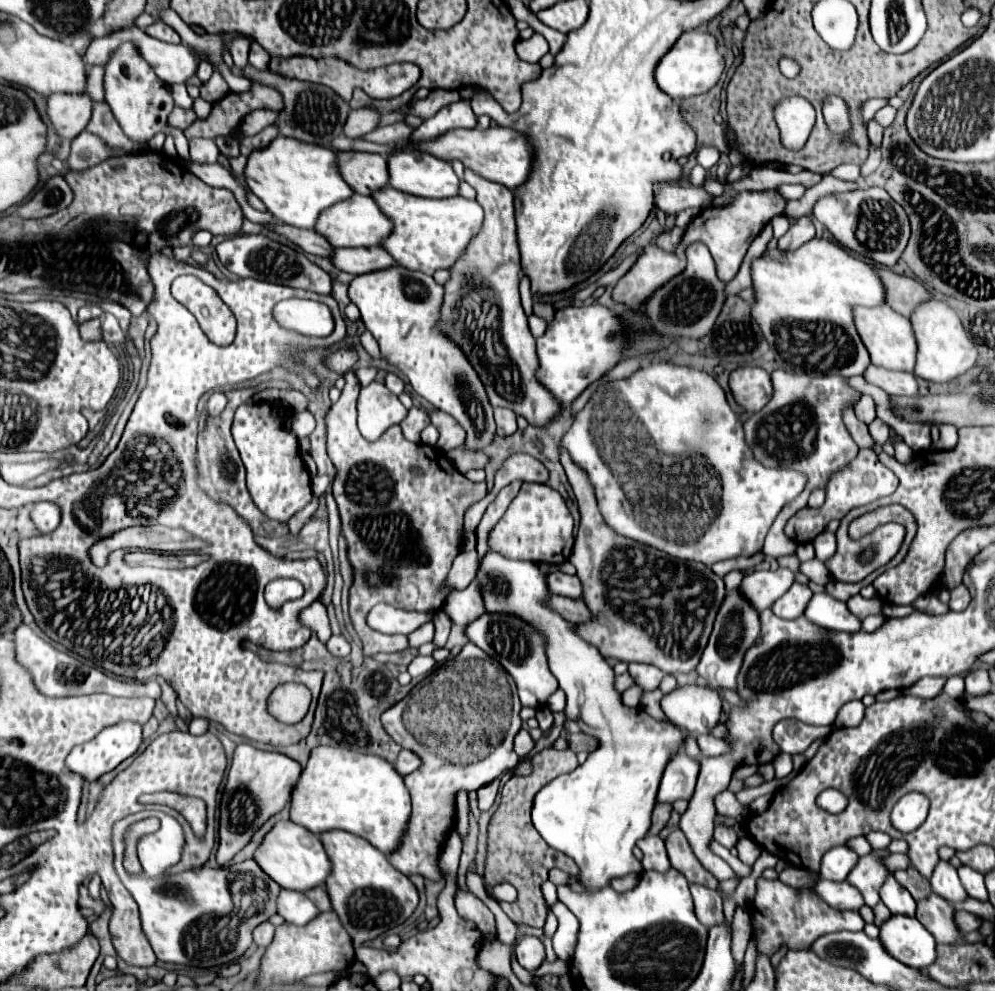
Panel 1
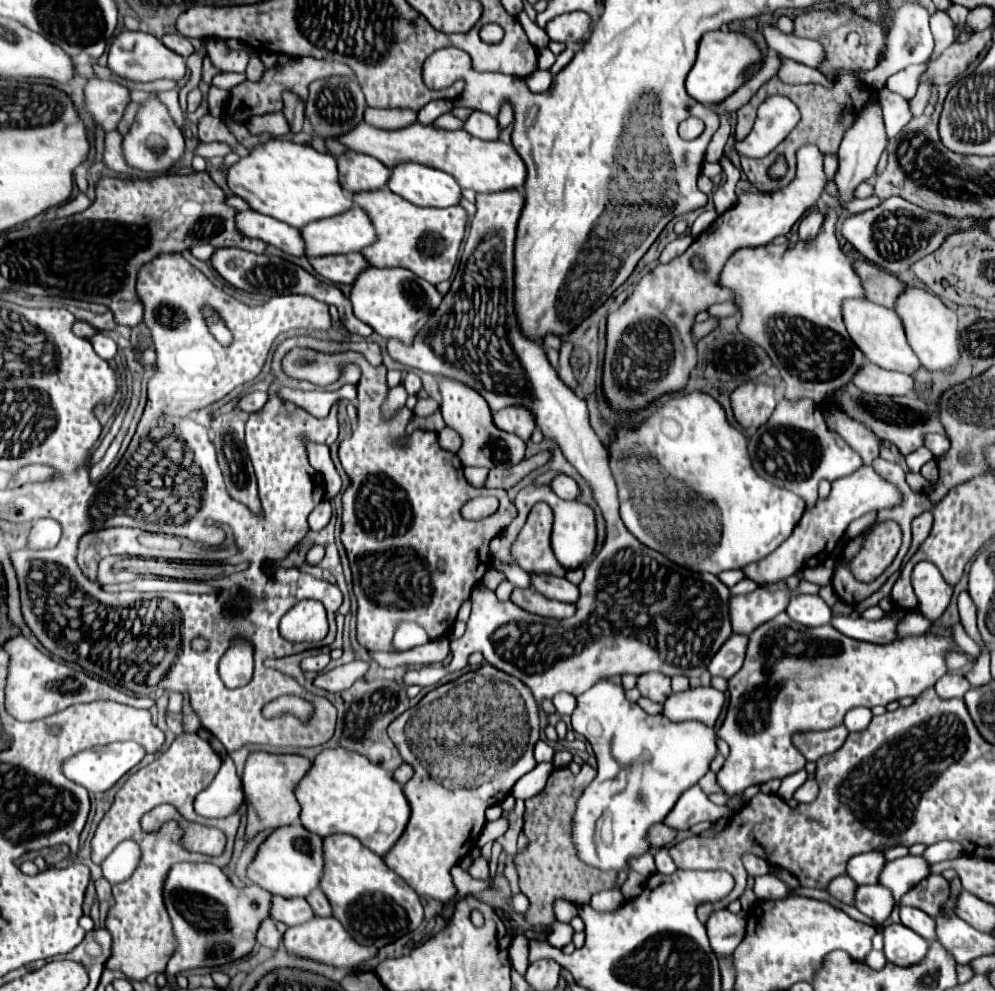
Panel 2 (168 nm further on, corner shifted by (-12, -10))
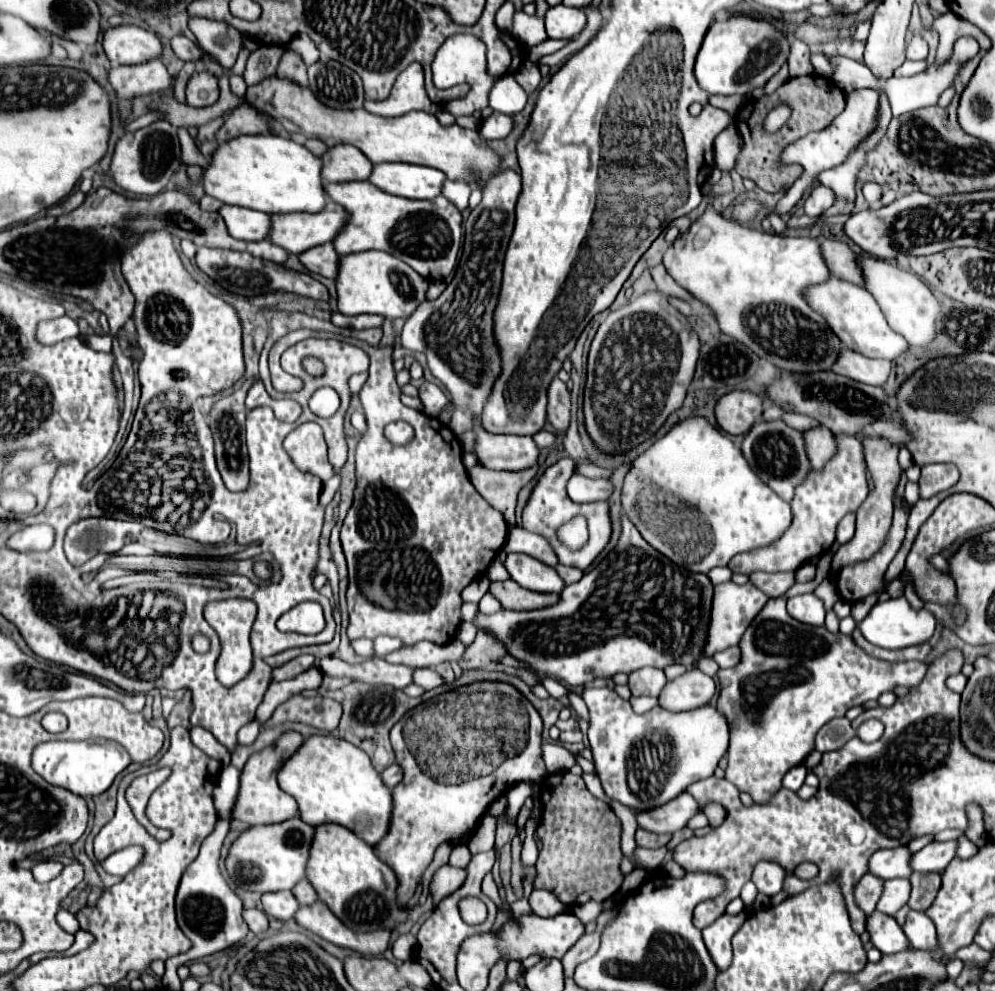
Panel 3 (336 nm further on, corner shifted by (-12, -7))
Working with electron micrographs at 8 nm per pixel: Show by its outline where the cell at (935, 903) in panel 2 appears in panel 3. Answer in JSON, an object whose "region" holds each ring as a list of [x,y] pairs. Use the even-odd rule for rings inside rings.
{"region":[[[912,873],[912,895],[908,907],[914,911],[926,911],[940,889],[940,873]]]}

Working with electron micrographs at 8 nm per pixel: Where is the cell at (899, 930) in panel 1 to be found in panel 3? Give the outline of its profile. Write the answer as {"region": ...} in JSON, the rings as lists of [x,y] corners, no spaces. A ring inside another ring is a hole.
{"region":[[[874,911],[866,919],[866,931],[870,933],[870,941],[874,943],[874,947],[884,955],[906,951],[908,947],[908,939],[896,919],[880,911]]]}

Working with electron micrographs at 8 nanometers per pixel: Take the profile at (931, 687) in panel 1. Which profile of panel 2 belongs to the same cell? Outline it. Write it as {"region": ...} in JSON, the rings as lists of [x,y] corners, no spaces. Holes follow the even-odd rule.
{"region":[[[946,674],[946,678],[940,678],[934,686],[936,694],[944,700],[948,698],[962,698],[966,694],[966,690],[970,690],[970,684],[964,676],[958,674]]]}

